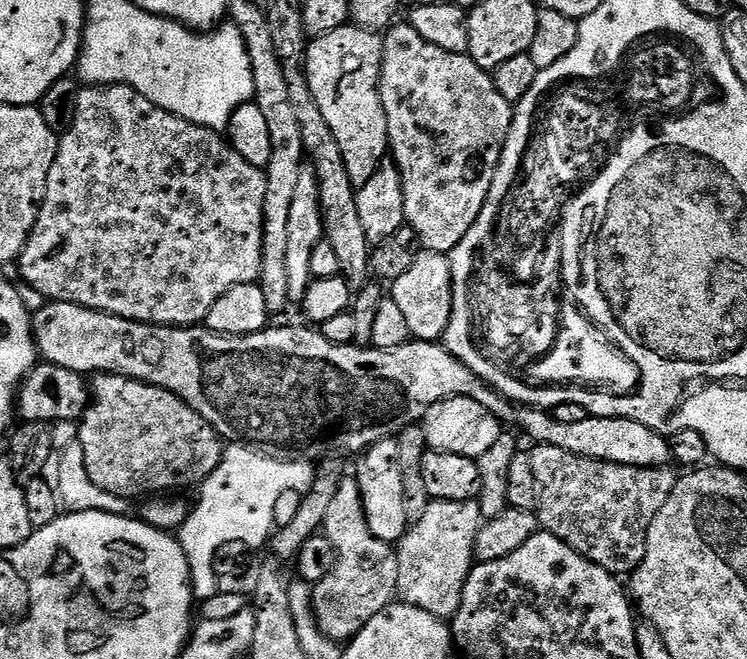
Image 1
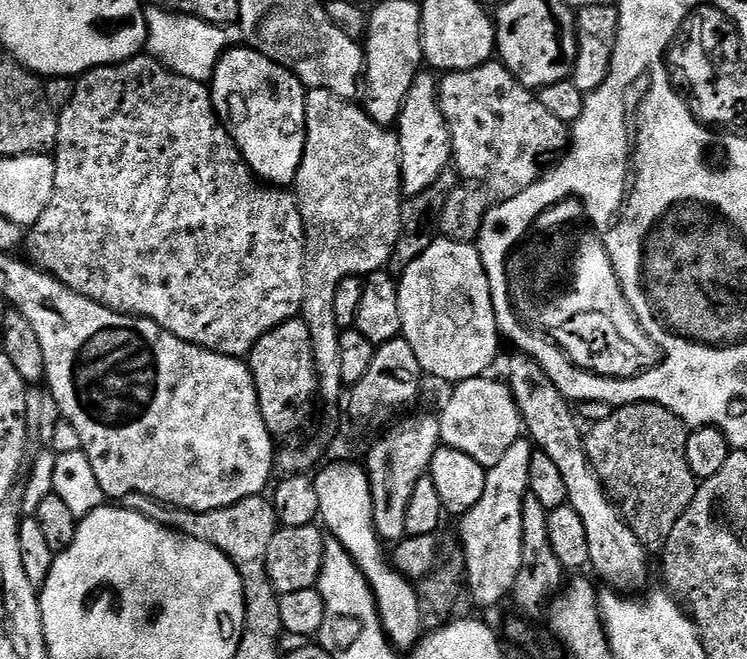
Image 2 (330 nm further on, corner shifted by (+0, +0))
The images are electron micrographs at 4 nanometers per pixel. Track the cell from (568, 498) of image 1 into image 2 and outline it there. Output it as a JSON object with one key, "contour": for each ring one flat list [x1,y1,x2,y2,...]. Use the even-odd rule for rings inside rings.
{"contour":[[622,404,613,407,610,418,597,420,589,428,592,429,589,432,587,429,584,436,584,450,609,500,620,509,620,515,645,548,663,549,670,538,670,530,674,530,678,518,690,506,698,487,696,475,686,462,689,429,683,420,660,404]]}

